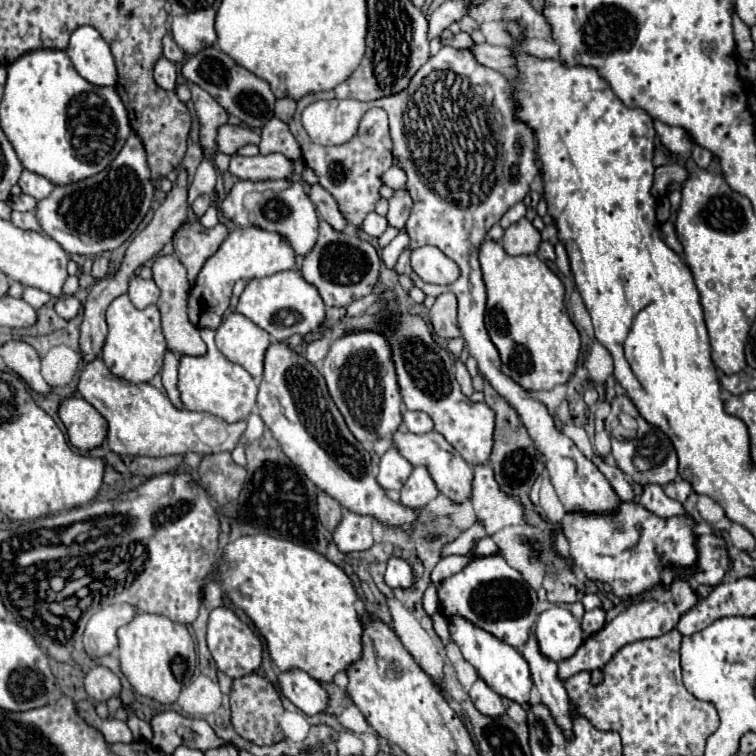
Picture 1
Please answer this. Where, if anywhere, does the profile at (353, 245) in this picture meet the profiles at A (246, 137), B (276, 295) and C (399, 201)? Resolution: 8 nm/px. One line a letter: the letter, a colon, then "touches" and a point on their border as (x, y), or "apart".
A: apart
B: touches (315, 287)
C: apart

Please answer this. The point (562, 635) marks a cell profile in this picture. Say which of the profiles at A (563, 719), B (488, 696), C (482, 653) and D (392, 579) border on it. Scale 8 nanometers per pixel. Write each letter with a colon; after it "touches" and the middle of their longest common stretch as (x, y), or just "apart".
A: touches (541, 650)
B: apart
C: apart
D: apart

